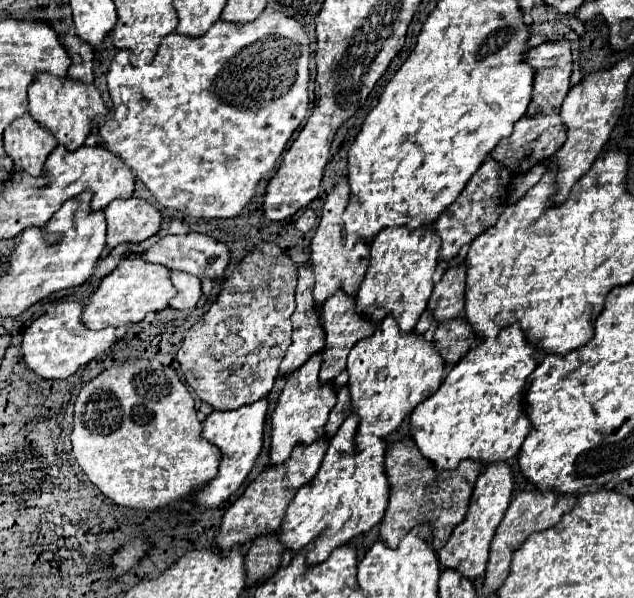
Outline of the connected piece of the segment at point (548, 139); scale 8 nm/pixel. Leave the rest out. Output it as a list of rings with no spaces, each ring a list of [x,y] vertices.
[[[568,40],[544,42],[536,48],[532,48],[528,52],[526,60],[536,68],[532,102],[530,102],[526,114],[516,122],[512,136],[506,140],[500,140],[498,146],[490,152],[490,156],[494,160],[512,168],[514,174],[518,174],[518,170],[520,170],[520,174],[526,174],[540,160],[556,154],[560,150],[560,146],[566,142],[566,126],[560,118],[560,106],[562,106],[564,96],[570,90],[570,72],[572,72],[570,42]]]

